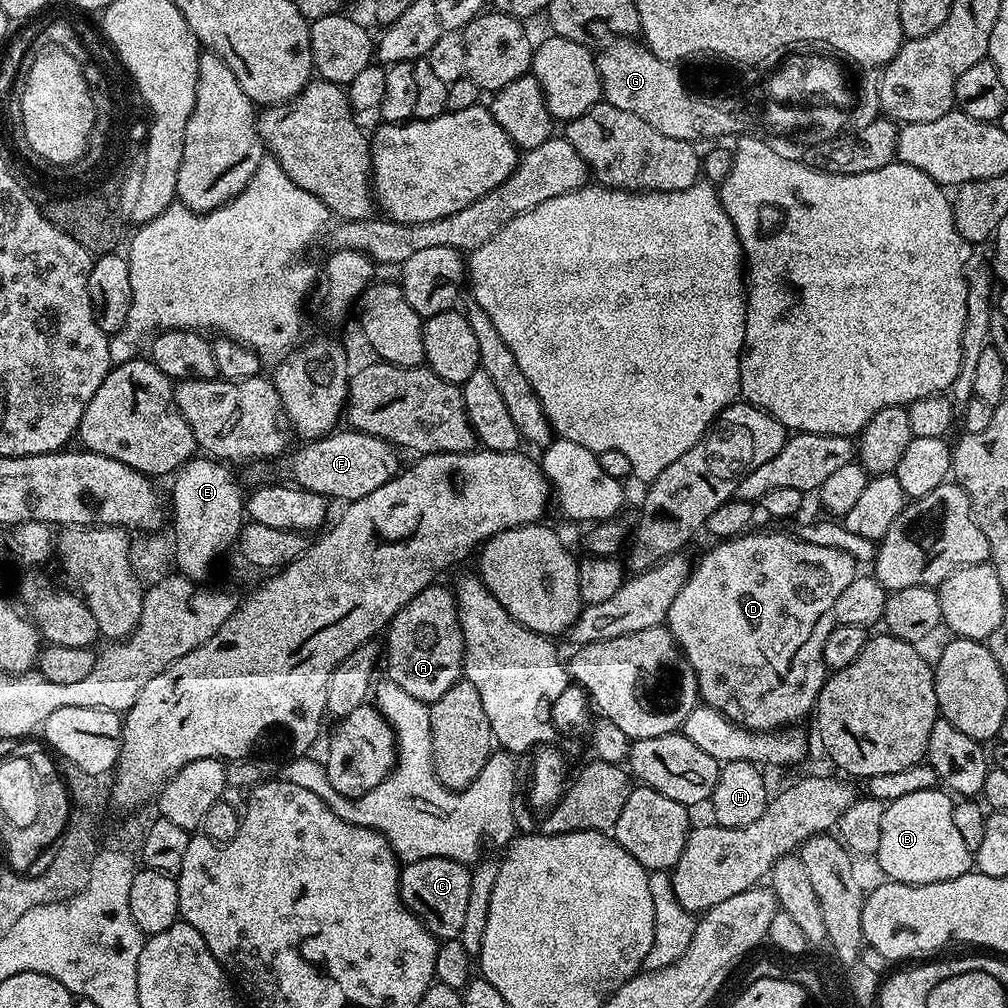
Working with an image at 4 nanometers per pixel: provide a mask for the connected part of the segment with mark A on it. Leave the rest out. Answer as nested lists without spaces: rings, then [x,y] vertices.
[[[440,582],[429,584],[422,594],[414,594],[406,606],[393,618],[386,629],[387,679],[392,680],[410,698],[418,698],[423,704],[431,705],[450,686],[462,678],[464,670],[464,635],[456,609],[456,594],[451,587],[443,588]]]

